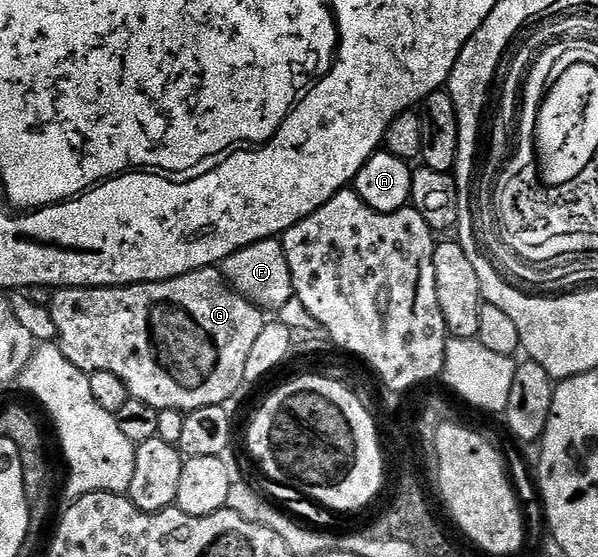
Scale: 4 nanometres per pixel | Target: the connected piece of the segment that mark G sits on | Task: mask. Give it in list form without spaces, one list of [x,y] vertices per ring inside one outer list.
[[[218,267],[193,270],[189,274],[178,276],[172,280],[149,282],[148,284],[126,284],[116,288],[60,288],[52,296],[55,297],[49,300],[49,307],[53,314],[53,322],[57,322],[57,343],[65,354],[65,358],[69,358],[69,362],[73,362],[73,366],[77,366],[88,374],[92,372],[117,374],[117,378],[121,378],[121,382],[125,382],[132,400],[145,402],[156,408],[159,413],[173,410],[186,414],[205,406],[217,406],[232,399],[236,395],[234,392],[239,387],[244,387],[245,362],[249,362],[249,353],[253,351],[253,345],[257,343],[257,337],[260,336],[265,323],[265,312],[235,291],[227,283],[226,277]]]

